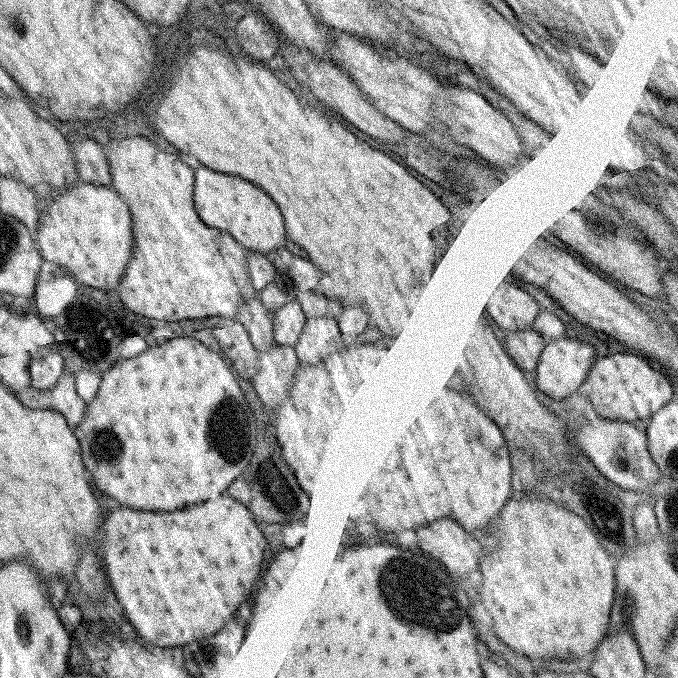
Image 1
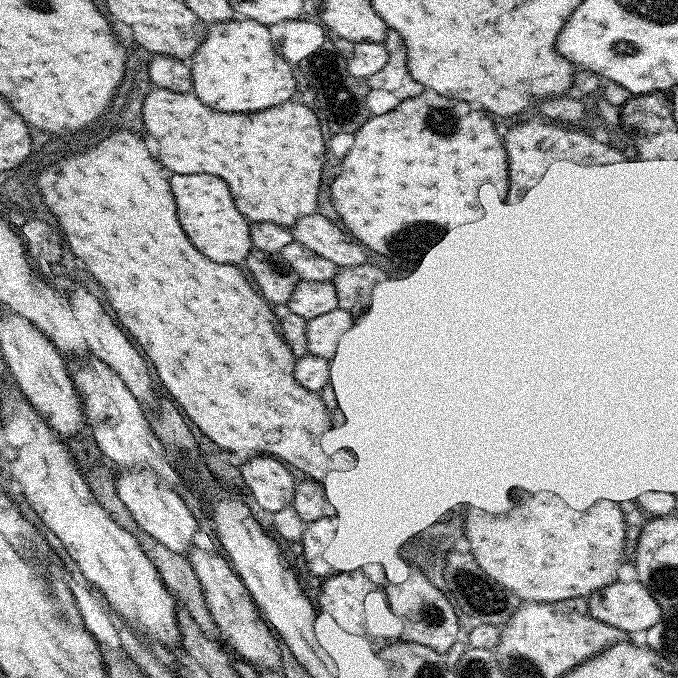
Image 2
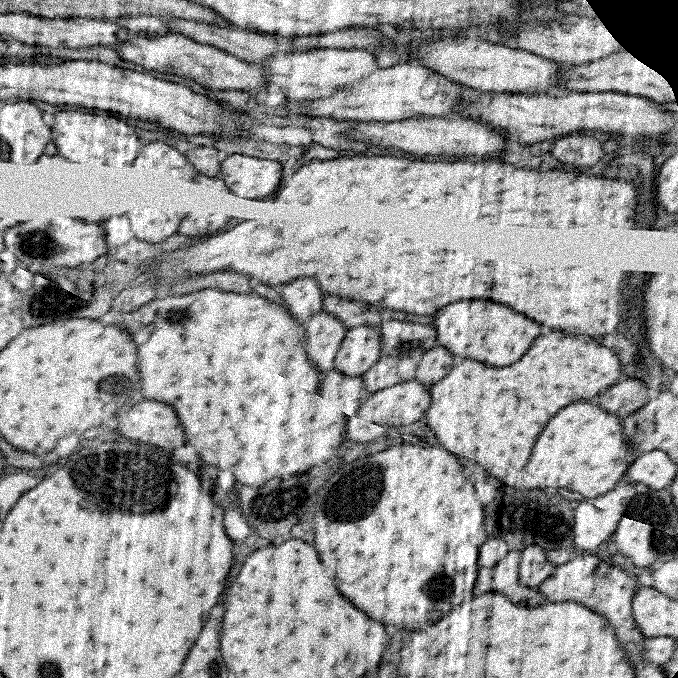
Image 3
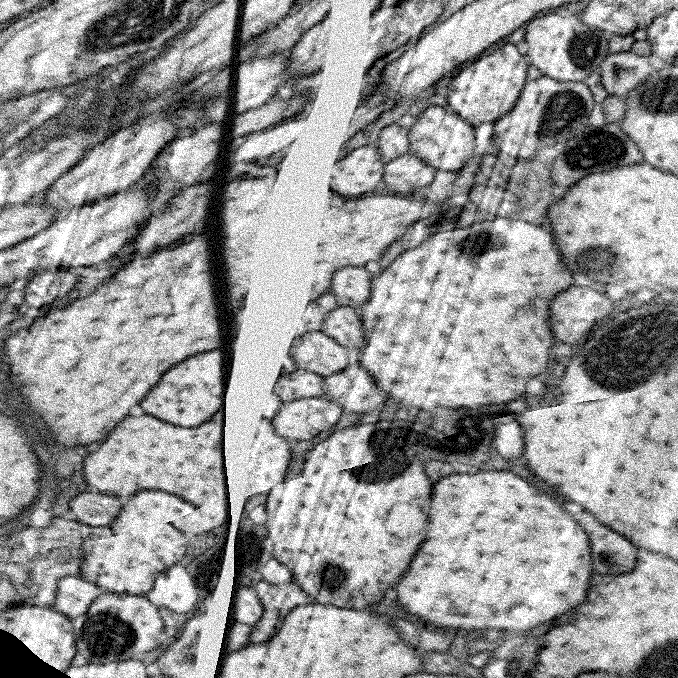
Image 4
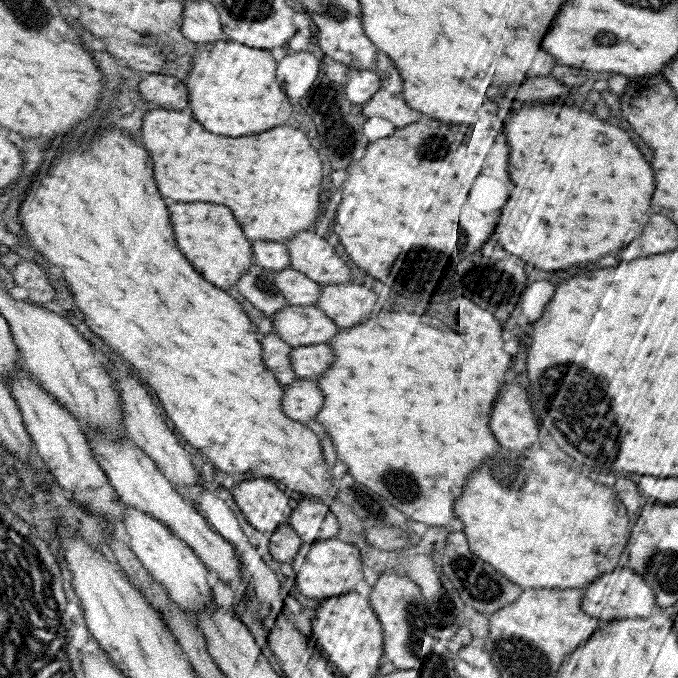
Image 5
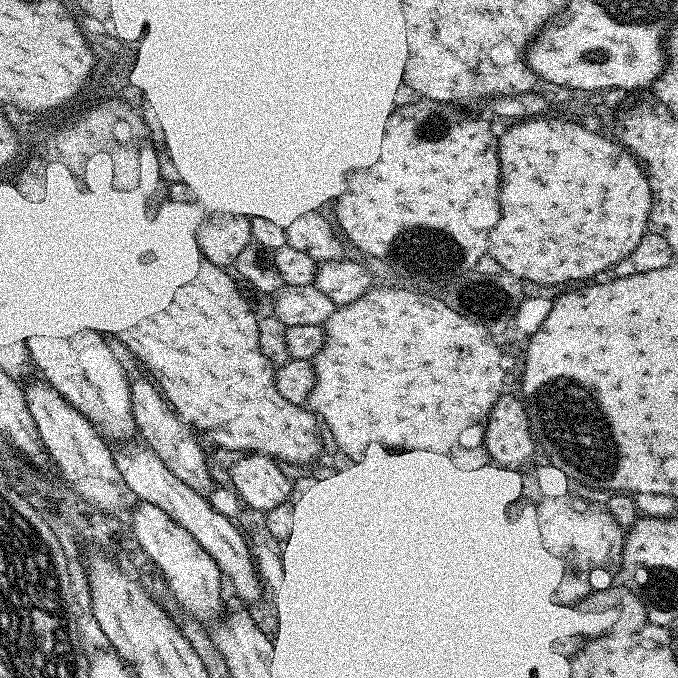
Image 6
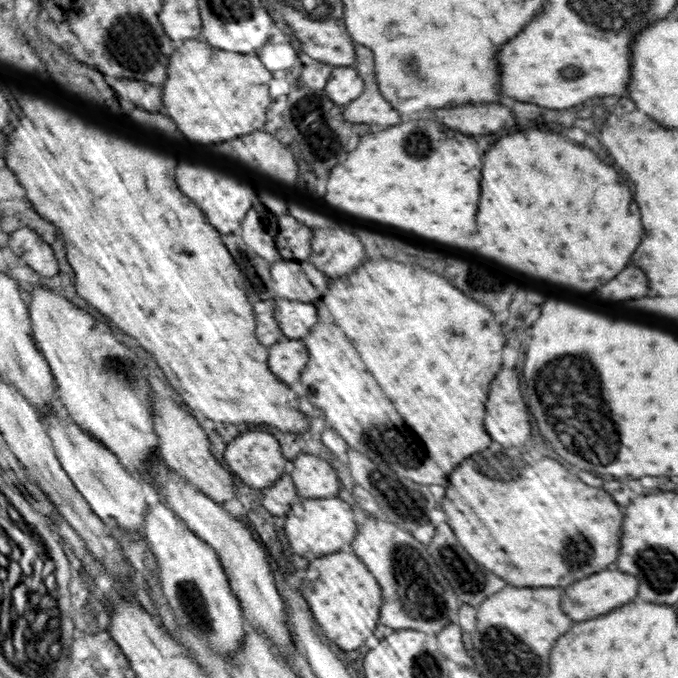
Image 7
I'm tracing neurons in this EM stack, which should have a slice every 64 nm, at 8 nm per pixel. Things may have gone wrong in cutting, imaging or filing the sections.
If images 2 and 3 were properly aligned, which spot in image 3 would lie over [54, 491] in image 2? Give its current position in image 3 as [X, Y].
[412, 2]

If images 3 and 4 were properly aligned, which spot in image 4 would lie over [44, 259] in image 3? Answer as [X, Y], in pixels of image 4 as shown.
[568, 127]

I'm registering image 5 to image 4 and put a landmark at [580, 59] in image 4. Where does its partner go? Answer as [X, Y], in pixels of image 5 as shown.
[436, 662]

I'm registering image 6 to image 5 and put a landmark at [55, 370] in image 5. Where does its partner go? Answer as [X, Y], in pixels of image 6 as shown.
[58, 351]

